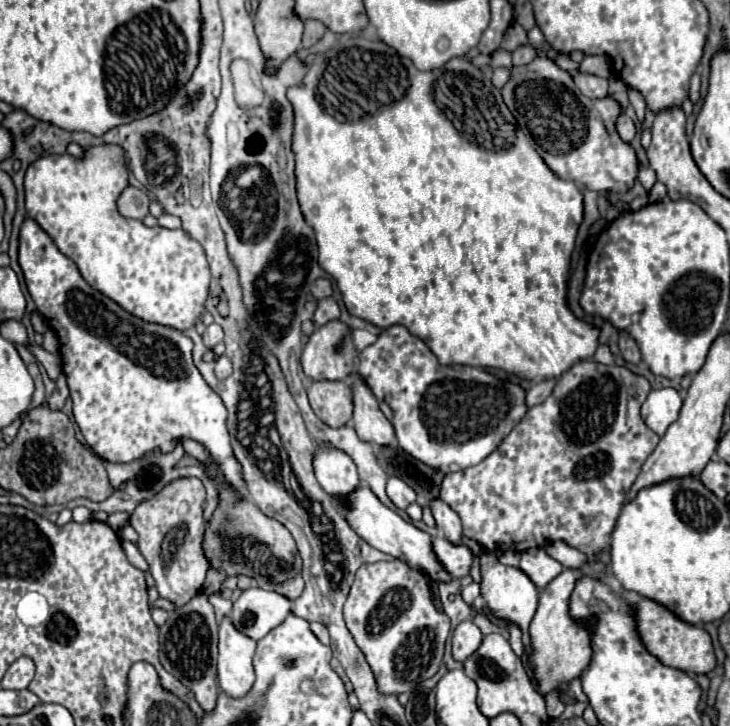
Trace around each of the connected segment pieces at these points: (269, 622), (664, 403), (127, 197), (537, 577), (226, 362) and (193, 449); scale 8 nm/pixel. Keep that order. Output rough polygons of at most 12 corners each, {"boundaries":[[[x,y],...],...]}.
{"boundaries":[[[248,588],[230,620],[260,640],[290,614],[276,592]],[[674,388],[652,390],[642,418],[658,436],[678,418],[682,398]],[[126,186],[118,198],[118,212],[140,220],[150,200],[142,190]],[[544,548],[522,552],[520,568],[544,588],[564,570]],[[228,356],[216,358],[216,376],[228,378],[232,372]],[[184,440],[188,456],[208,462],[208,452],[194,440]]]}

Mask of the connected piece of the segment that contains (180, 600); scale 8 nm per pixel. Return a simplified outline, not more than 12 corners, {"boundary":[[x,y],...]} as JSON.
{"boundary":[[176,478],[130,514],[162,598],[202,590],[208,520],[198,478]]}

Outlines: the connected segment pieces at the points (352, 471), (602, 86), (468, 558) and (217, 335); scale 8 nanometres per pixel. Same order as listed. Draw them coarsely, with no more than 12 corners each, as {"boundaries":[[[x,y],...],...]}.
{"boundaries":[[[332,446],[314,454],[320,486],[344,500],[360,486],[356,464]],[[578,72],[574,82],[590,98],[608,94],[608,80]],[[444,536],[432,540],[438,562],[454,576],[472,570],[474,554],[466,544],[450,544]],[[210,324],[202,334],[204,344],[214,348],[222,342],[222,328]]]}

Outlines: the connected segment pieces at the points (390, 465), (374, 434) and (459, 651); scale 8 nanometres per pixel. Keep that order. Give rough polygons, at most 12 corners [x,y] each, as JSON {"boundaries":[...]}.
{"boundaries":[[[398,446],[378,448],[376,460],[418,496],[438,498],[440,470]],[[352,372],[354,430],[366,442],[386,446],[392,424],[376,396]],[[472,620],[452,632],[452,656],[464,662],[482,642]]]}

